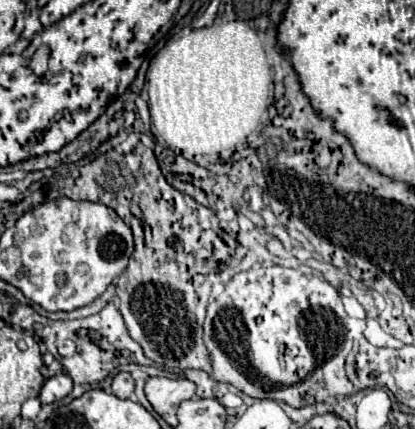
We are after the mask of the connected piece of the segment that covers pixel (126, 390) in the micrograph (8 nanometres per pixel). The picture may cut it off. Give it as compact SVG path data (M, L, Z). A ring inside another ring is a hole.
M119 372L113 382L111 382L111 390L117 398L131 398L133 396L133 390L135 390L135 380L131 378L129 372Z

